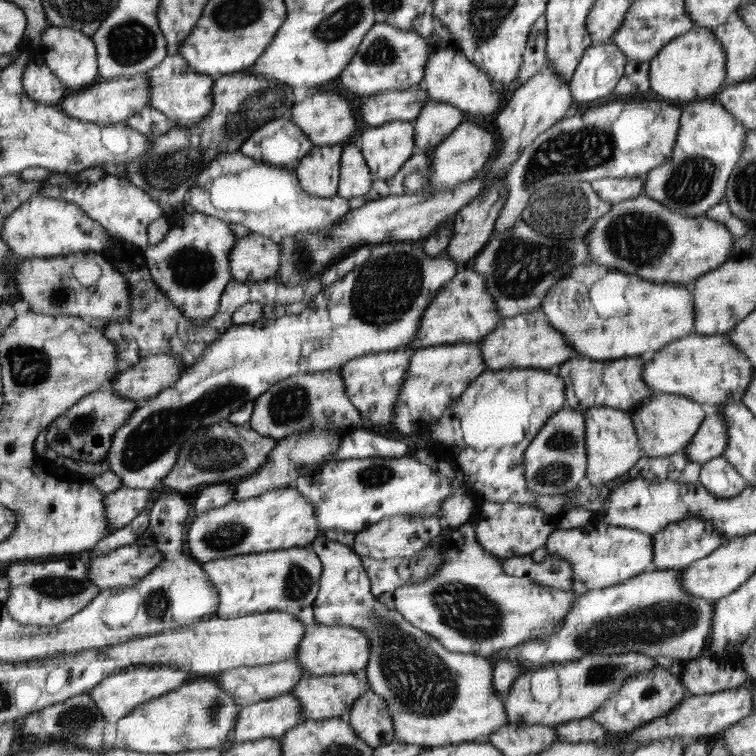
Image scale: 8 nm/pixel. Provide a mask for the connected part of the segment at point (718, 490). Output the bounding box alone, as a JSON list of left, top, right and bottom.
[699,455,748,498]

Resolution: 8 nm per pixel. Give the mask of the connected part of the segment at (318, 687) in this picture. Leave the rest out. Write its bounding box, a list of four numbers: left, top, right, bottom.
[290,673,368,721]

